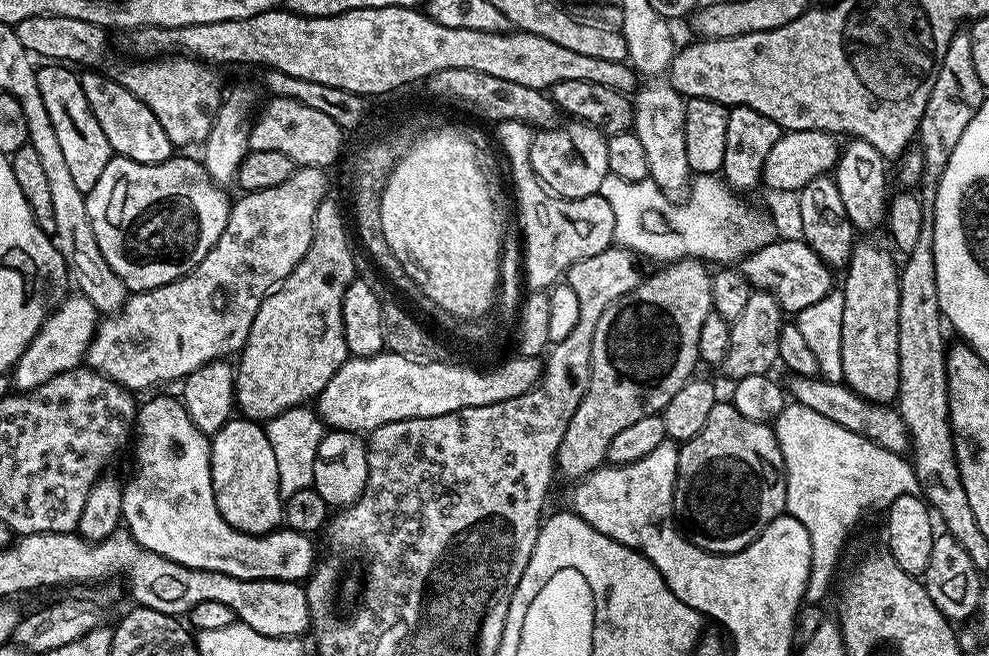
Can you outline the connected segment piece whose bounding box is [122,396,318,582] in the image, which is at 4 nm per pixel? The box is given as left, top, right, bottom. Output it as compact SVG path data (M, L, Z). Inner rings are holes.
M156 396L139 405L136 409L134 425L134 444L136 440L136 465L132 477L123 485L122 514L123 527L146 550L167 560L178 562L194 570L206 570L226 574L230 578L243 580L308 580L318 559L318 548L312 545L312 536L303 536L284 526L262 536L251 536L240 532L222 518L214 498L210 452L207 447L200 448L202 437L198 426L190 422L183 403L172 396Z

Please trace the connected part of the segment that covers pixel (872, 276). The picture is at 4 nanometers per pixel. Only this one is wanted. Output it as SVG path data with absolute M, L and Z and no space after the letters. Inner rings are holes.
M860 238L853 243L852 256L848 259L847 269L843 273L843 276L845 275L844 285L842 285L844 305L842 306L842 344L840 346L840 354L842 356L842 380L853 392L856 392L862 399L868 400L869 403L888 406L897 399L900 390L900 383L898 382L898 284L900 282L900 273L898 271L897 261L892 261L893 253L891 251L888 253L882 245L875 244L874 241L868 239L872 238Z

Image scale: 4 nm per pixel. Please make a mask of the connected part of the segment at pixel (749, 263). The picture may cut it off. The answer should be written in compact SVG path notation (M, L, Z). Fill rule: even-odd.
M777 238L772 243L748 253L739 261L741 274L752 284L753 289L768 292L780 304L785 313L795 314L806 310L833 291L833 269L814 254L809 244L803 239L783 240Z

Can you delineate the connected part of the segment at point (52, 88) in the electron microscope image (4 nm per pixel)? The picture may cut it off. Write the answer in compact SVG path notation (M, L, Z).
M48 62L36 68L38 88L46 104L46 114L50 114L50 122L54 122L54 134L58 134L58 142L62 146L62 155L66 157L70 174L74 178L78 190L85 194L94 190L94 182L102 178L102 170L106 170L108 161L114 153L110 142L106 142L106 134L102 134L102 126L98 126L98 118L90 110L86 102L86 94L82 94L80 76L71 67L60 62Z

